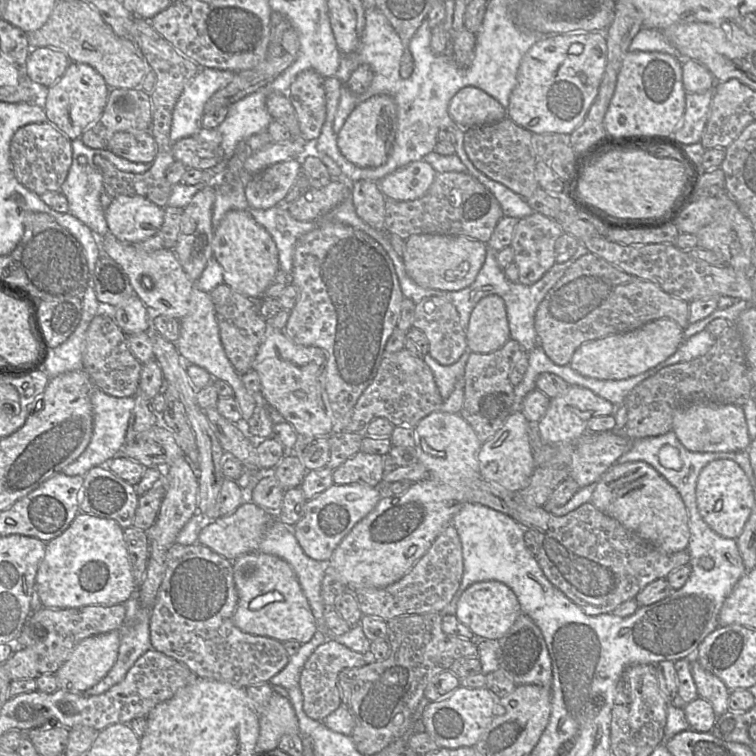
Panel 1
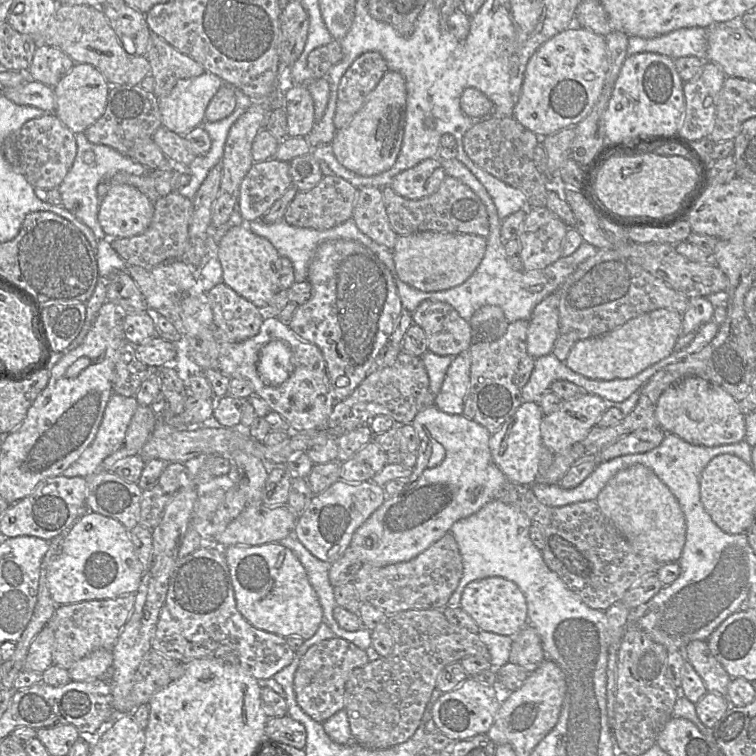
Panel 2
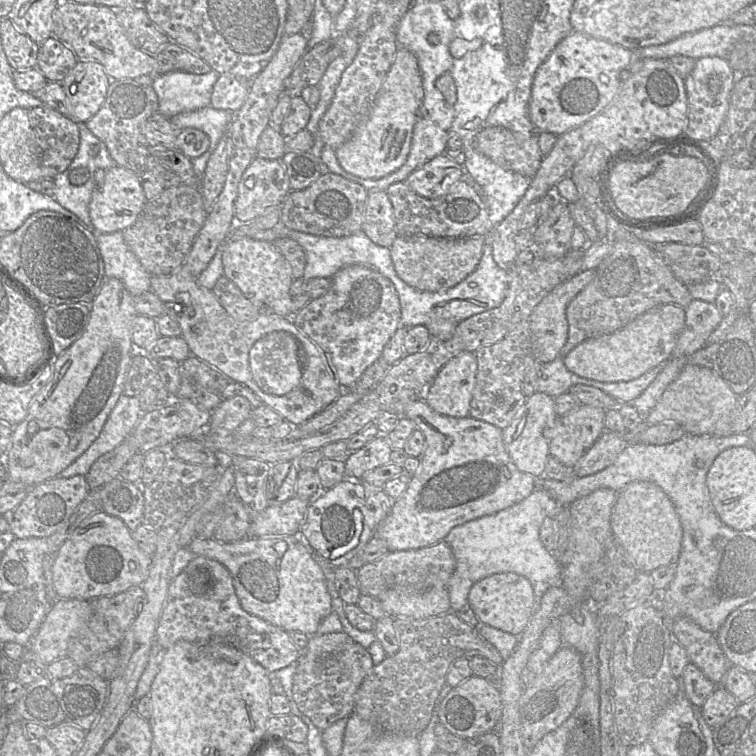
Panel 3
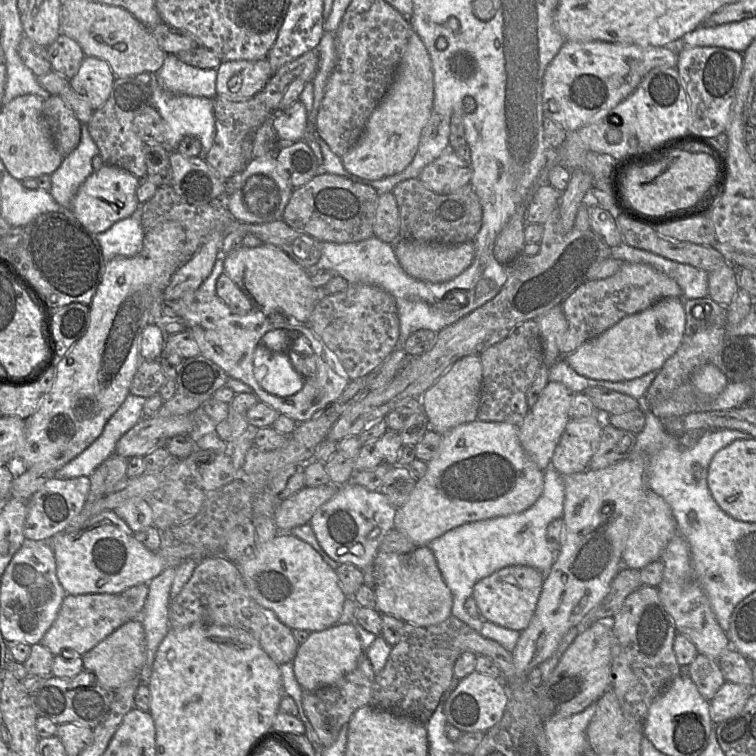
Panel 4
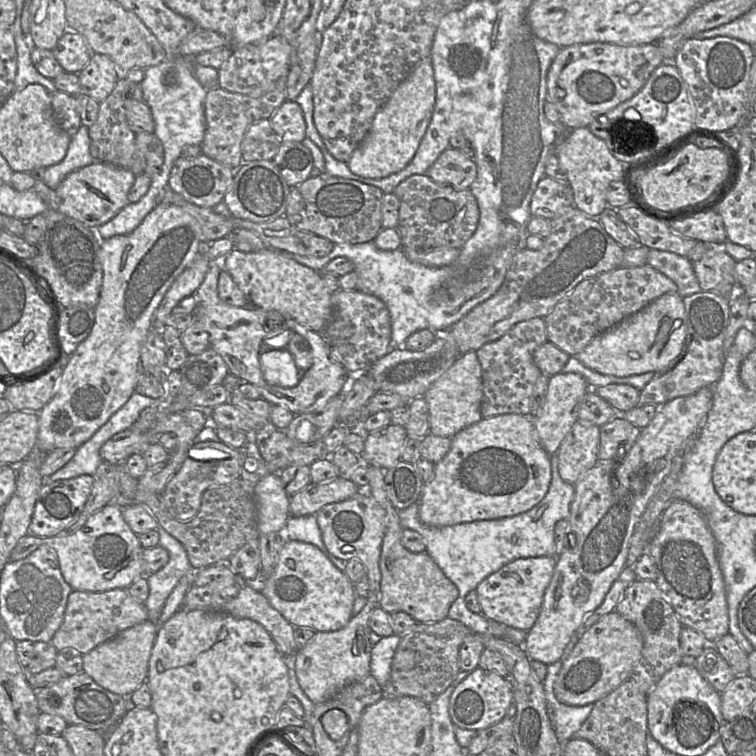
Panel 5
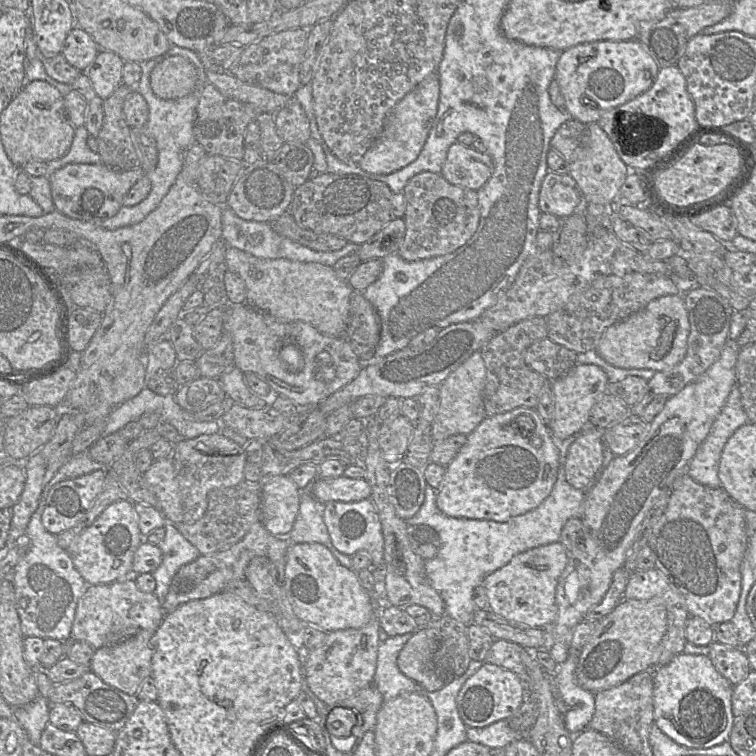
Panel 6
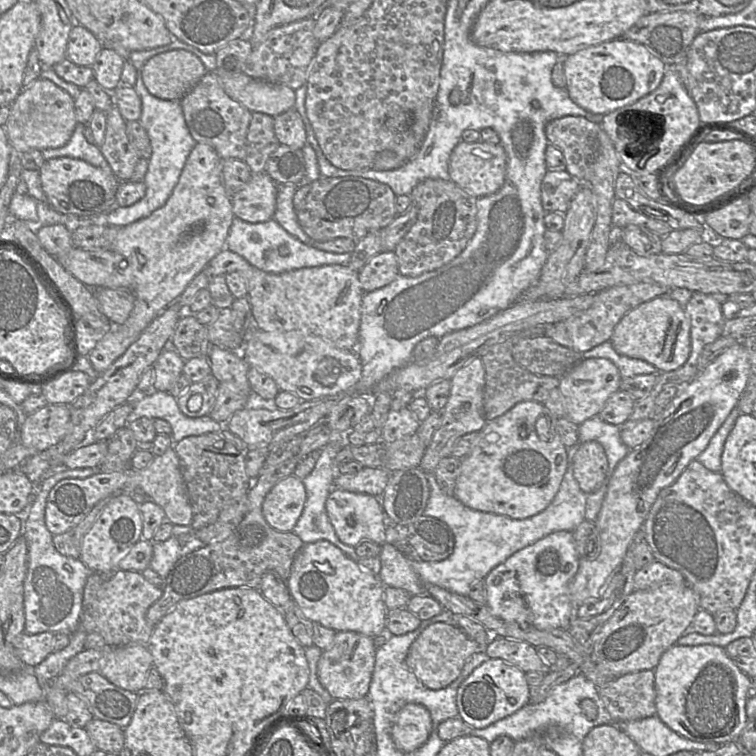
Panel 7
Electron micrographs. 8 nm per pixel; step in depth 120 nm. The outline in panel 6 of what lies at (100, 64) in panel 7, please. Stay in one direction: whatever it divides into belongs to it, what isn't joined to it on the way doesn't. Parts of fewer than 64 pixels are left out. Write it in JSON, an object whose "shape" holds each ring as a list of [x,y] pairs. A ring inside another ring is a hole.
{"shape":[[[100,49],[94,61],[82,73],[86,73],[98,97],[105,100],[122,84],[125,61],[112,51]]]}

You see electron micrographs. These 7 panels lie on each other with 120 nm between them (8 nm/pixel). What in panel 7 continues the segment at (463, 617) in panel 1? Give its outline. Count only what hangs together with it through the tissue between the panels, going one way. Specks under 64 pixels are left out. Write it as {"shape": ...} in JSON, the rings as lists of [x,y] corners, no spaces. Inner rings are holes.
{"shape":[[[558,531],[517,551],[485,577],[486,605],[493,615],[526,623],[537,629],[567,629],[576,607],[569,597],[569,584],[579,568],[570,531]]]}

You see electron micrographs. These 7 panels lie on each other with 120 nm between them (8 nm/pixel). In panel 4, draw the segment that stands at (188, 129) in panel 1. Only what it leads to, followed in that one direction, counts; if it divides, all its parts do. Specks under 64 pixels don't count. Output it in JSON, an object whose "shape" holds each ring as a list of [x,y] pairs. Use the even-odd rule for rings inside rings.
{"shape":[[[168,54],[160,70],[154,74],[159,84],[169,92],[213,99],[216,95],[216,69],[200,69]]]}

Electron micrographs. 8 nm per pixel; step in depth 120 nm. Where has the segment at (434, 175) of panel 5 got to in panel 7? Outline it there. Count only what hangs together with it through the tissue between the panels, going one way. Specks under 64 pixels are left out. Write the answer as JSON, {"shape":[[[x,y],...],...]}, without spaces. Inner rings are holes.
{"shape":[[[462,140],[455,146],[449,159],[448,172],[450,180],[468,194],[480,198],[496,193],[504,184],[507,157],[499,144],[477,141],[473,143]]]}

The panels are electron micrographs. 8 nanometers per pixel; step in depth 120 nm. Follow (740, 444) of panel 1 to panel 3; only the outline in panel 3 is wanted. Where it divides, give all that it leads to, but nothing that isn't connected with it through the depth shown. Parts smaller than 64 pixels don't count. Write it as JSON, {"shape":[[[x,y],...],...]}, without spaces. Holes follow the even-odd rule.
{"shape":[[[686,364],[647,415],[646,424],[675,422],[688,434],[730,436],[728,435],[729,412],[734,407],[737,396],[724,380],[711,369]]]}

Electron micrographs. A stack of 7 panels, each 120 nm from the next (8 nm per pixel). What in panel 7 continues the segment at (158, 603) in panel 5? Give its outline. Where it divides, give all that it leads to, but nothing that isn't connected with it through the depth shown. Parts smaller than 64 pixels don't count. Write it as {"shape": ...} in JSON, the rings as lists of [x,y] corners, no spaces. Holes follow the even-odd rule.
{"shape":[[[173,525],[172,533],[166,541],[153,542],[153,555],[149,567],[161,578],[166,579],[180,558],[204,546],[205,543],[197,538],[191,525]],[[182,534],[188,534],[189,541],[181,545],[179,536]]]}

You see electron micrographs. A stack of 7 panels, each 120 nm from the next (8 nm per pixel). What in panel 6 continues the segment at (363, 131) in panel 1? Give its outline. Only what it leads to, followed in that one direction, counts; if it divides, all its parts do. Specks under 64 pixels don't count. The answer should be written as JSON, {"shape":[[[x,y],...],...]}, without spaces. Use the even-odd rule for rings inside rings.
{"shape":[[[436,73],[426,77],[391,109],[384,121],[380,137],[362,156],[358,166],[370,174],[388,175],[414,162],[433,125],[438,101],[439,79]]]}

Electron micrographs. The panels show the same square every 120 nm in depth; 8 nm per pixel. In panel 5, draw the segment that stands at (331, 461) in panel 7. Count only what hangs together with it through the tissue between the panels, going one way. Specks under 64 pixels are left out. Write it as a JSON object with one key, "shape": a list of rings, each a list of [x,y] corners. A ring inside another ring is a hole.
{"shape":[[[315,514],[300,517],[290,516],[285,526],[285,537],[287,540],[315,545],[340,571],[344,572],[347,561],[336,558],[327,550]]]}

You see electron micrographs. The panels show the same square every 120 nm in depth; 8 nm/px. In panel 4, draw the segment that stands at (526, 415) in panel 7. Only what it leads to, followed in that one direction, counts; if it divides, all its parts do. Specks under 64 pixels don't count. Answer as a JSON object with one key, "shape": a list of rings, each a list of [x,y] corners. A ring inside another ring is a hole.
{"shape":[[[474,420],[469,423],[458,425],[442,434],[439,450],[435,457],[427,462],[427,471],[425,475],[421,479],[417,480],[416,485],[405,504],[397,508],[397,513],[394,519],[394,529],[407,537],[416,547],[427,546],[431,541],[442,536],[449,530],[466,523],[517,514],[530,508],[543,492],[544,471],[536,465],[536,463],[522,448],[518,436],[518,426],[519,425],[507,422]]]}

